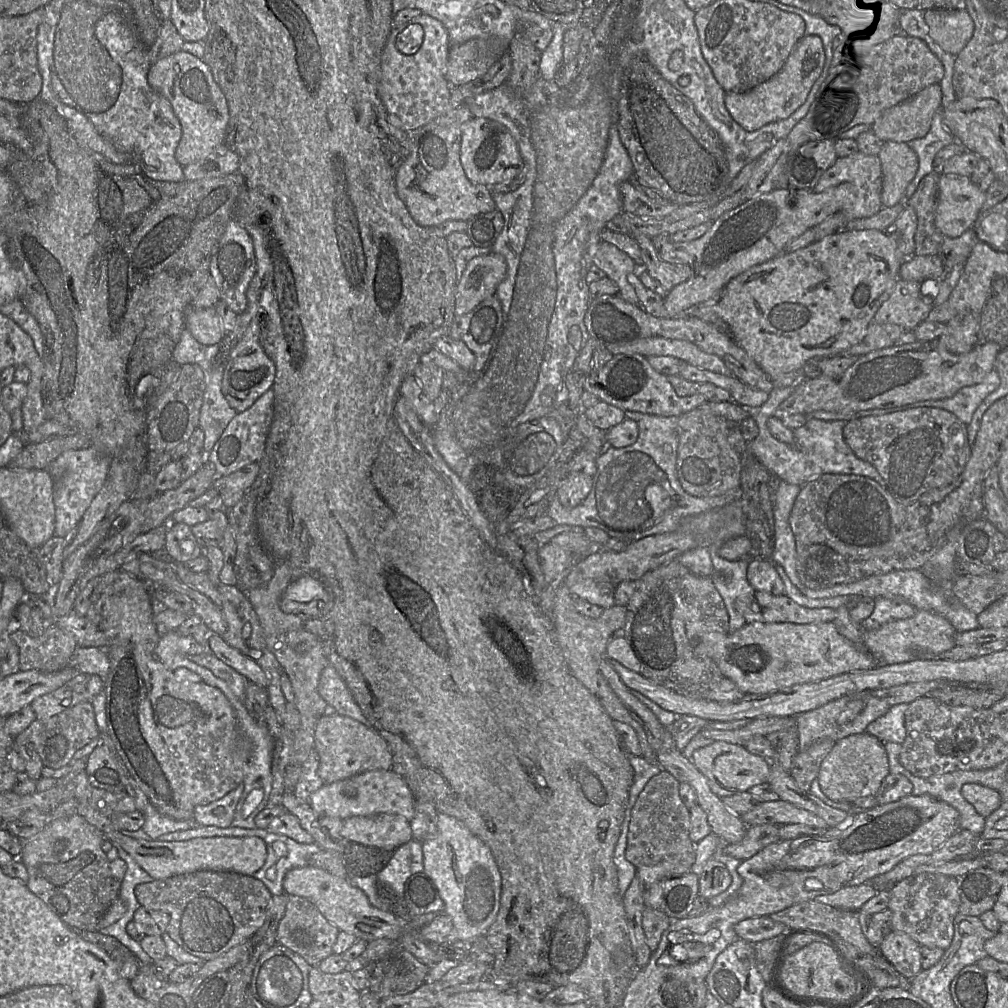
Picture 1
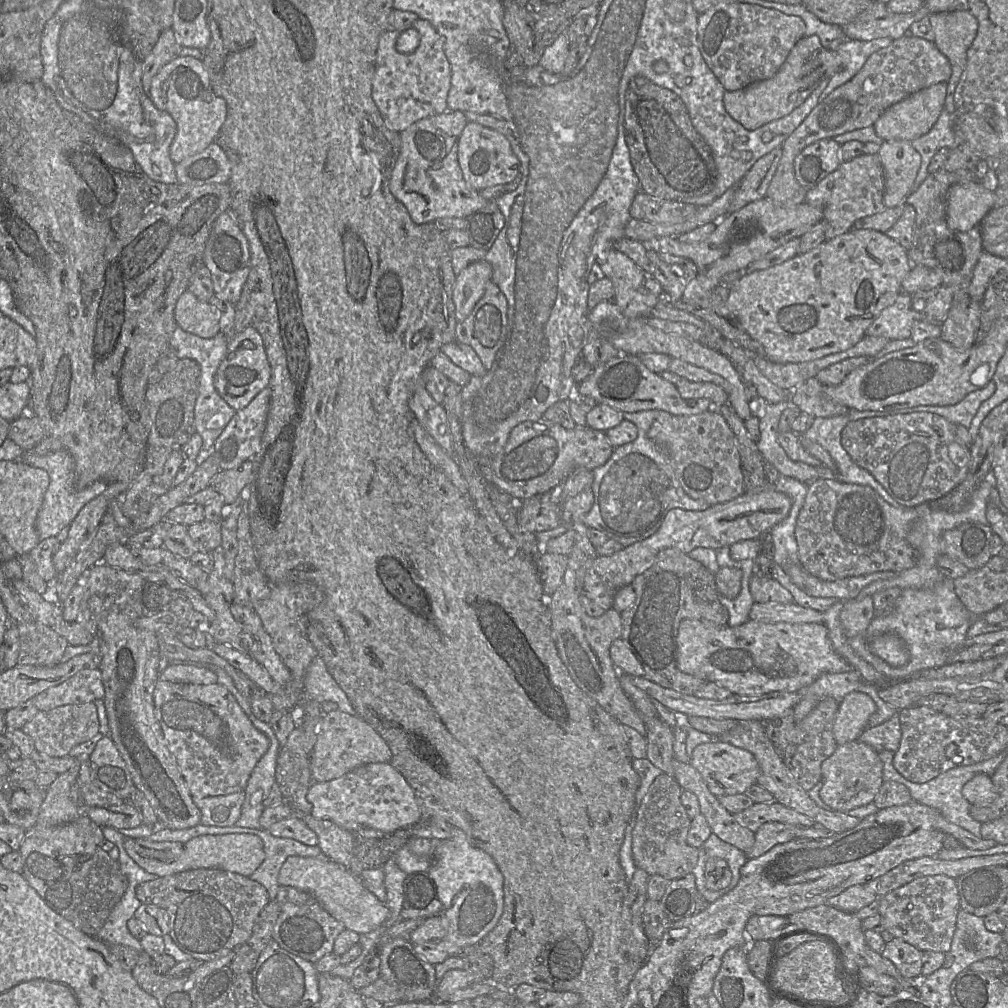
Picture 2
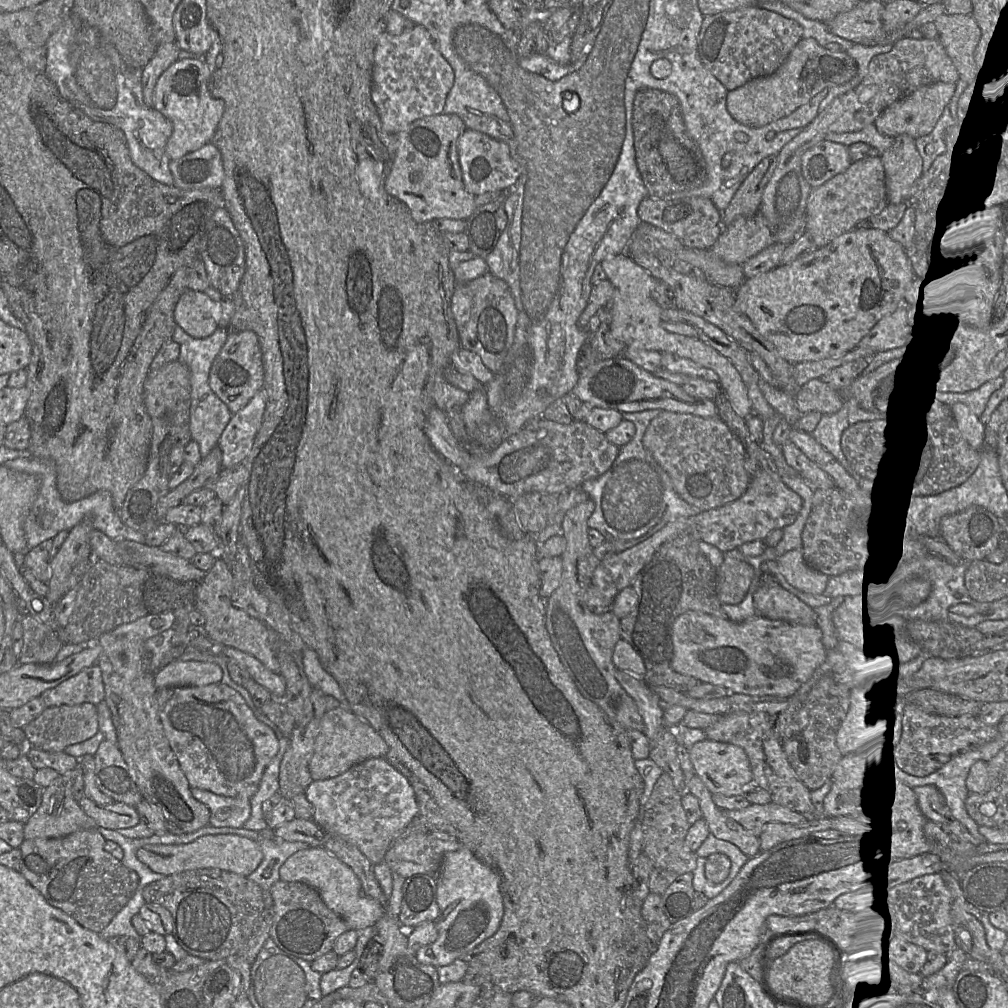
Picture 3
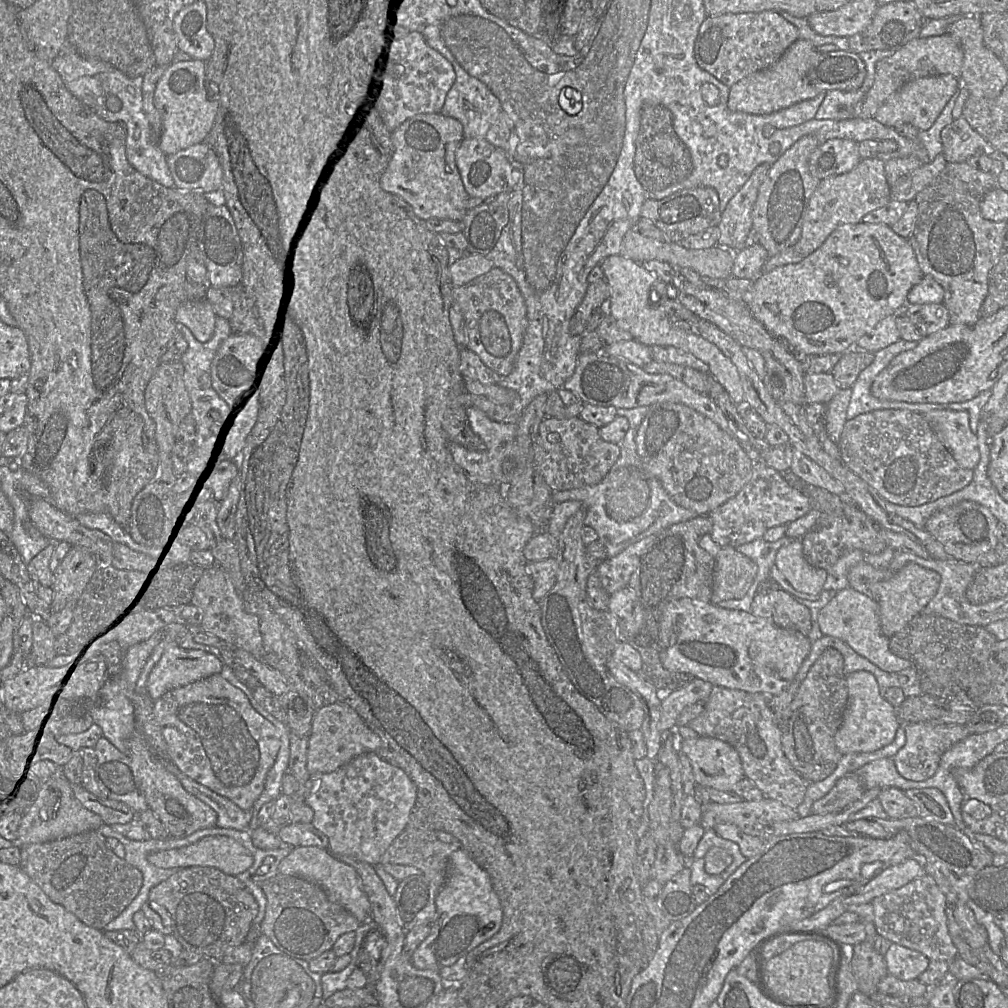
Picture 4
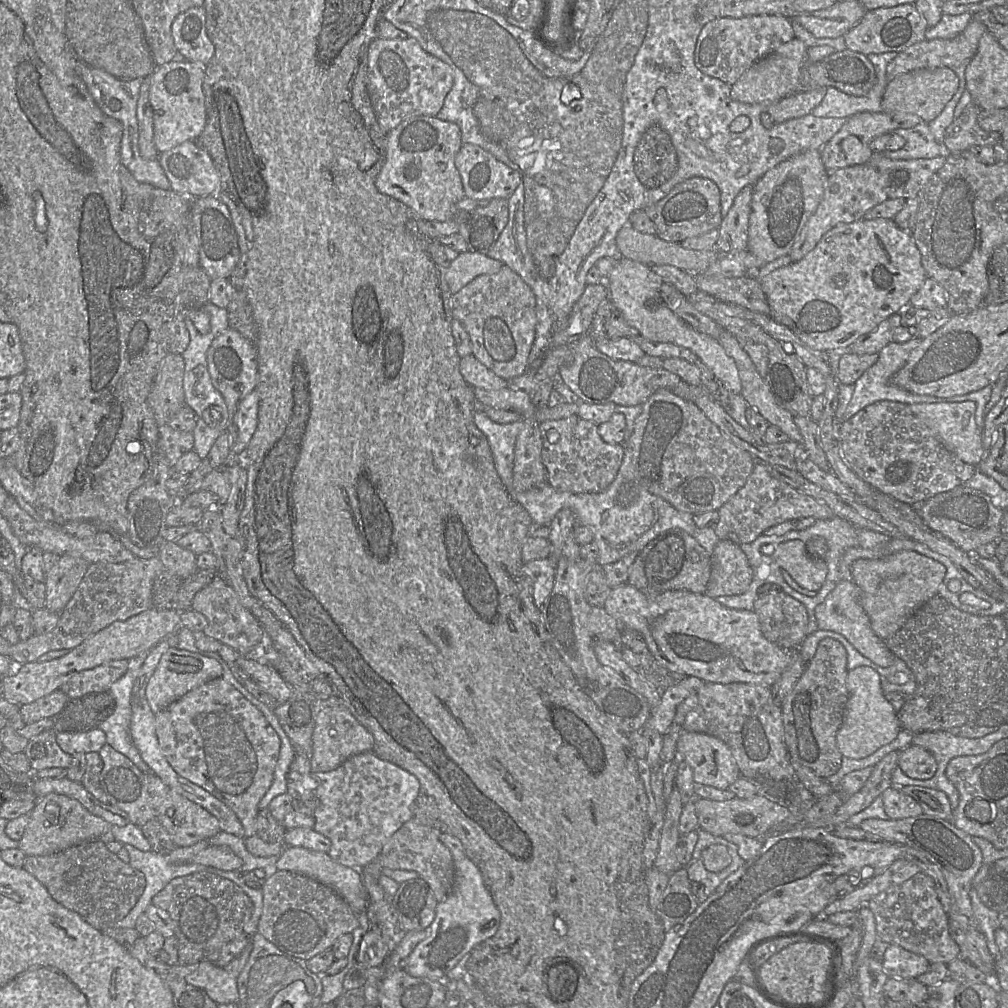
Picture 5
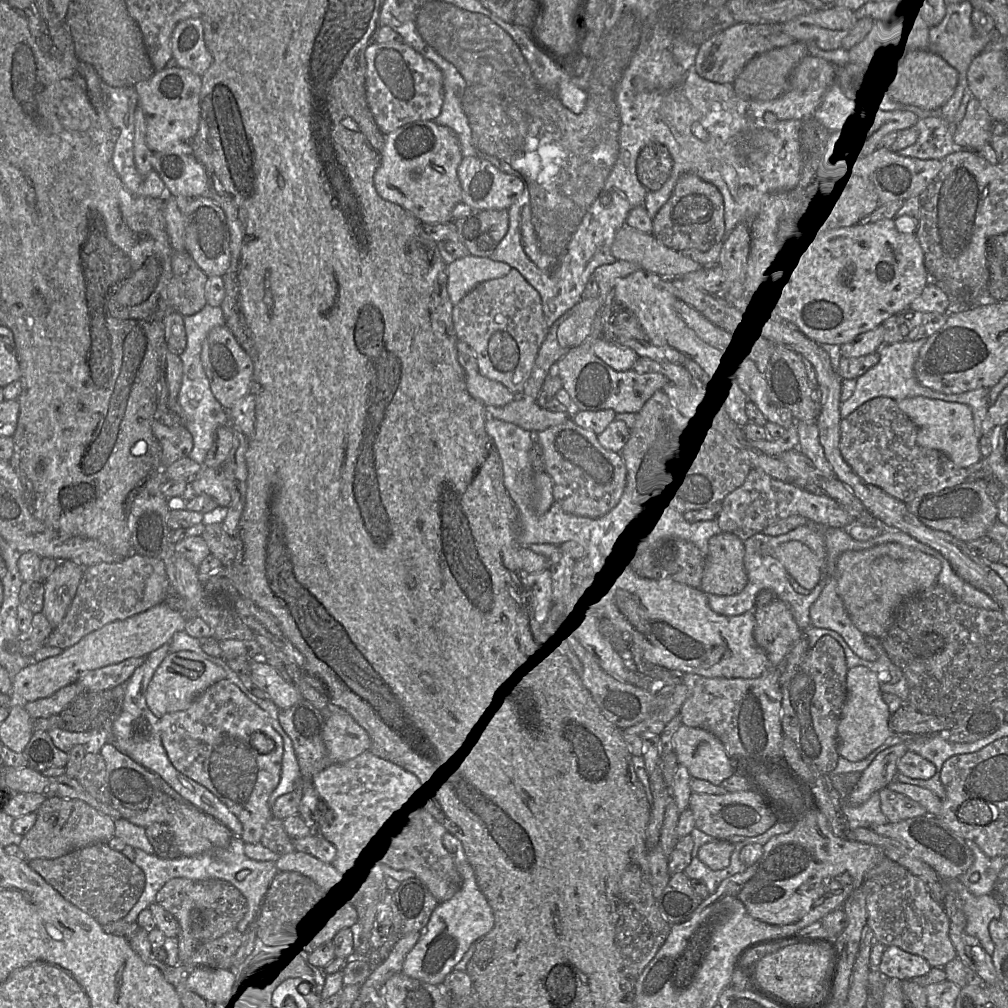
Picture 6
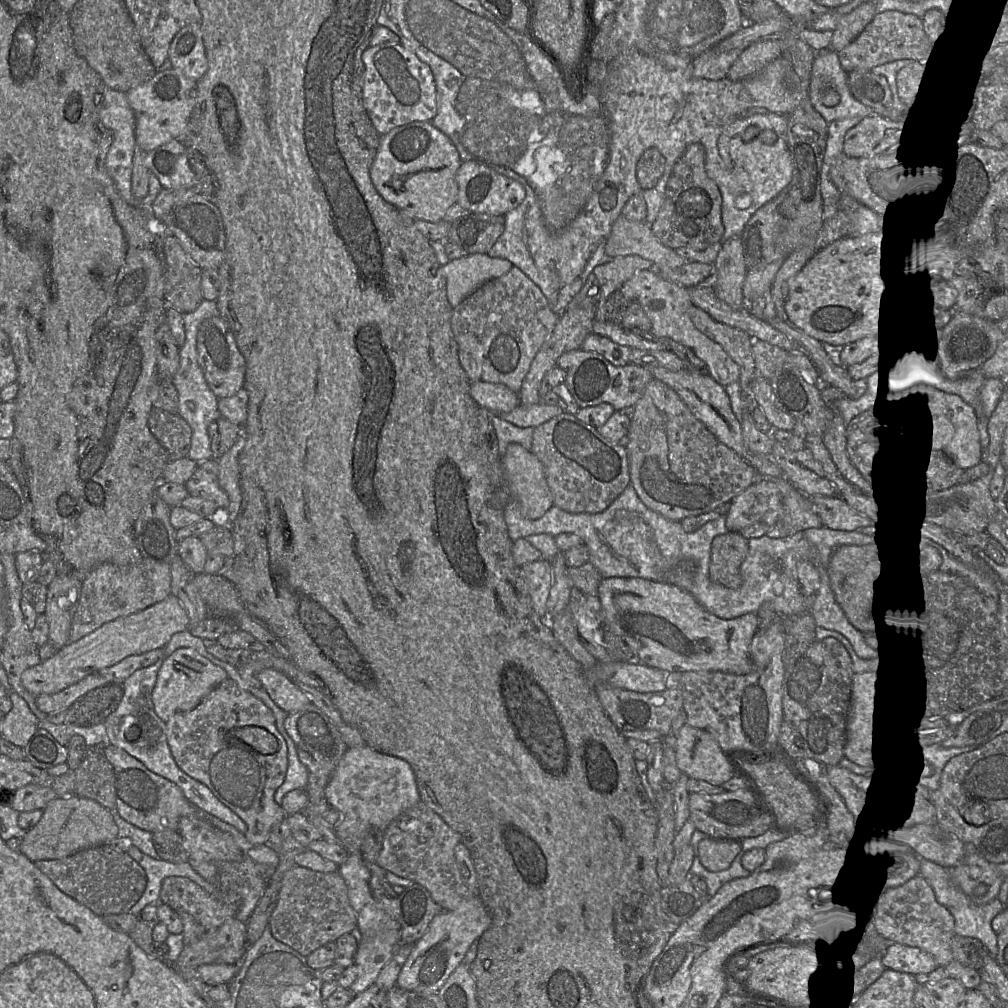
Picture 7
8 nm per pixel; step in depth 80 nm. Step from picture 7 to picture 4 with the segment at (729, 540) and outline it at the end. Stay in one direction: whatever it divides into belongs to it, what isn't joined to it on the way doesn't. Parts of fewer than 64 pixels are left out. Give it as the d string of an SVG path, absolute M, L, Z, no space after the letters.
M721 547L715 557L711 602L718 605L721 601L742 599L753 584L757 572L757 564L749 557L740 553L735 547Z

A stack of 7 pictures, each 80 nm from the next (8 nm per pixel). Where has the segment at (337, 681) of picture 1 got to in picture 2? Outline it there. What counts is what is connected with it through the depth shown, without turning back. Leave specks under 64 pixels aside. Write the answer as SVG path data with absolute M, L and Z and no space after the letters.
M319 655L310 663L304 677L305 700L319 703L334 702L338 710L357 715L346 693L340 688Z

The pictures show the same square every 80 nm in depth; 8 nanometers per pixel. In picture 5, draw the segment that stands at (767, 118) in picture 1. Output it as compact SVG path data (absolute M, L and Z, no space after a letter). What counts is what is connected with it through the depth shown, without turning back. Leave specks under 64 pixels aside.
M798 38L781 45L756 61L732 84L731 98L748 104L775 102L796 92L818 87L834 87L848 95L860 97L867 95L877 83L873 64L861 53L846 49L810 64L807 64L807 55L807 45Z

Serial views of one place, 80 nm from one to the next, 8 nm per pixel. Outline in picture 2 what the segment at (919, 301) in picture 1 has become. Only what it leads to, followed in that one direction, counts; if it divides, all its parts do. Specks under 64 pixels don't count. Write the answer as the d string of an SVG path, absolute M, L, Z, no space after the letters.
M901 291L895 302L886 307L866 331L869 336L881 336L891 340L911 337L912 327L919 319L913 308L912 295Z

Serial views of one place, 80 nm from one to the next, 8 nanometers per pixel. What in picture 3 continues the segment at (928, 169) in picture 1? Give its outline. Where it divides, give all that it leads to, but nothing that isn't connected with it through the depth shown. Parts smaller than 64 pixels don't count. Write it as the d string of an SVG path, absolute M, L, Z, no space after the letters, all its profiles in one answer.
M947 104L933 129L926 135L915 138L916 146L923 160L923 171L926 171L936 156L945 152L944 133L954 124L949 104Z

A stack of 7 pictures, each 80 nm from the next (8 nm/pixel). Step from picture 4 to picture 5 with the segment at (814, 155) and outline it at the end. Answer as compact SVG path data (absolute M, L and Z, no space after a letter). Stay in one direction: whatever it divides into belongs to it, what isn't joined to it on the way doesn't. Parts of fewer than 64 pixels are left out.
M864 112L847 119L842 128L821 148L820 156L828 172L868 163L876 154L870 148L871 142L882 135L892 134L898 128L896 121L883 112Z

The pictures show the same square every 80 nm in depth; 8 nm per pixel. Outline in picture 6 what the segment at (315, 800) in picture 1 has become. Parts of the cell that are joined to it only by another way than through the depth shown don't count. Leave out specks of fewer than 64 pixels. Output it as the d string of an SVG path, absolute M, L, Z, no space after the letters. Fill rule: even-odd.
M370 750L342 764L330 765L316 774L312 783L321 799L318 834L336 847L332 863L338 871L347 875L358 875L372 848L382 842L398 821L417 811L419 780L416 776L375 756ZM326 806L333 812L331 822L324 819Z

